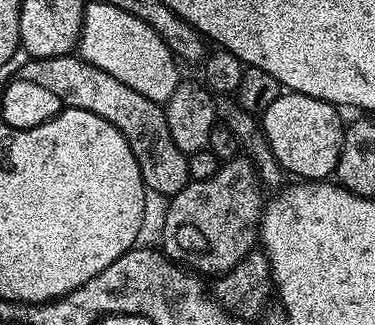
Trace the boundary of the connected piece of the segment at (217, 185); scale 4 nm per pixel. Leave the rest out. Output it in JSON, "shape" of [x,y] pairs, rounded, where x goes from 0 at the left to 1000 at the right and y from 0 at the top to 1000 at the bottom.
{"shape":[[[661,486],[600,492],[565,545],[504,560],[445,618],[432,754],[437,785],[533,843],[611,837],[685,760],[699,662],[693,585],[693,542]]]}

